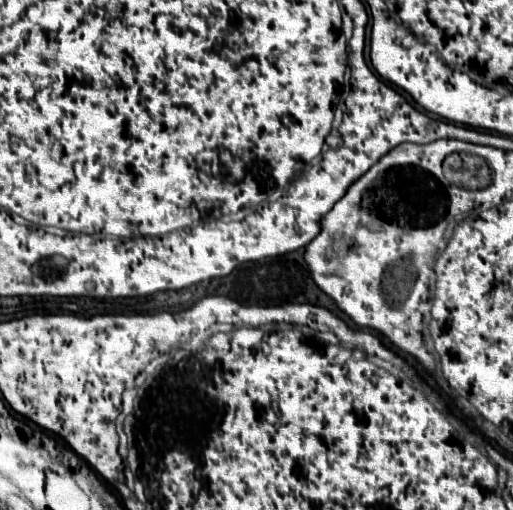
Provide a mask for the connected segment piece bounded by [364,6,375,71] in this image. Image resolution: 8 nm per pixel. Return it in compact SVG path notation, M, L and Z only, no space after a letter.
M365 6L365 7L368 12L369 20L368 20L368 24L367 24L366 30L365 30L364 58L365 58L367 65L369 66L369 68L371 70L375 71L372 66L371 60L370 60L370 40L371 40L371 30L372 30L372 16L369 11L369 7L368 6Z

